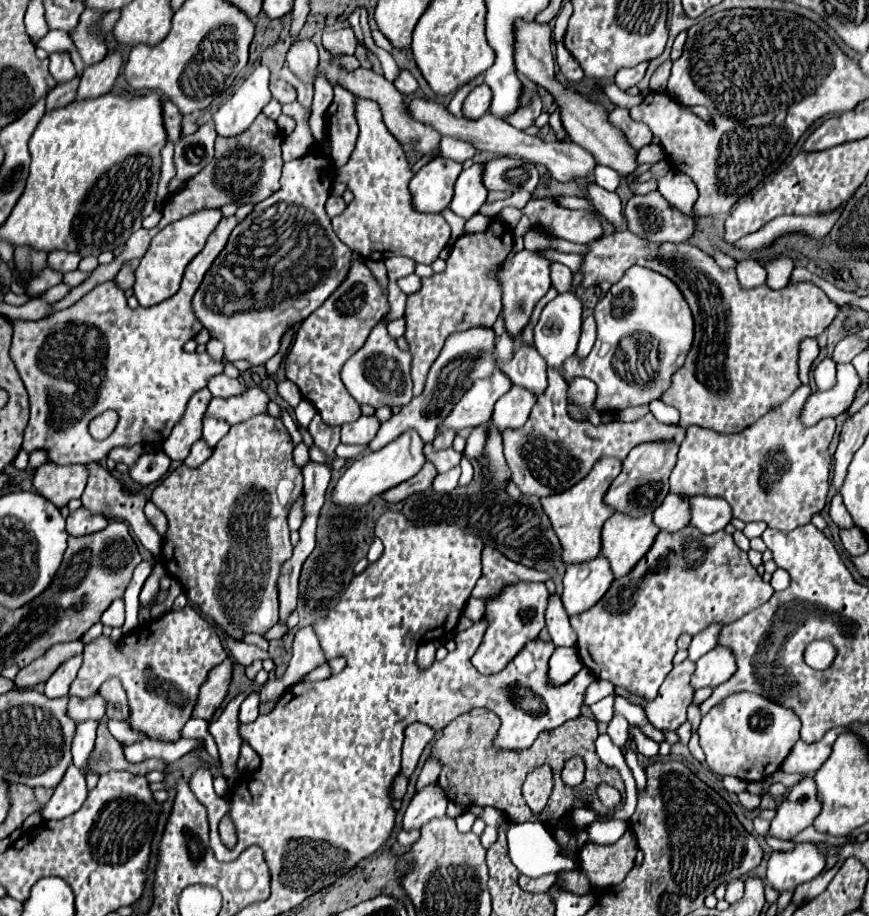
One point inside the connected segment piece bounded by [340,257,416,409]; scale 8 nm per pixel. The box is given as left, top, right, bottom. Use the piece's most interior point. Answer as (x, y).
(378, 373)

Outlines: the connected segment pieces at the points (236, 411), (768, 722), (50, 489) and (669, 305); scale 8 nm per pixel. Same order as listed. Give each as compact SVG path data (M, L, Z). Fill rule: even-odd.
M248 387L244 393L227 399L213 397L206 409L206 417L224 419L234 425L246 421L258 413L264 413L268 405L268 395L260 387Z
M748 691L722 699L702 717L698 727L708 767L718 775L734 775L744 781L762 781L778 771L784 757L800 739L798 731L800 721L790 709Z
M46 461L34 471L32 485L34 489L48 497L56 507L68 505L70 499L82 495L86 487L86 467L84 465L56 465Z
M632 265L618 283L610 287L610 291L598 301L594 309L594 319L598 325L598 339L584 363L576 363L576 357L568 359L564 363L564 377L566 381L572 377L588 377L598 385L598 397L596 397L596 409L624 409L624 407L636 407L646 405L652 399L660 399L662 391L668 389L670 377L684 363L684 355L688 353L688 347L692 345L694 335L694 321L690 307L680 293L680 289L664 275Z

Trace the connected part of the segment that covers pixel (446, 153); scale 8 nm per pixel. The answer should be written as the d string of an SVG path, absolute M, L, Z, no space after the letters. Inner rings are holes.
M442 137L442 141L440 141L440 151L442 151L442 157L460 163L464 163L466 159L472 159L474 153L476 153L476 149L474 149L470 143L464 143L464 141L454 139L454 137Z

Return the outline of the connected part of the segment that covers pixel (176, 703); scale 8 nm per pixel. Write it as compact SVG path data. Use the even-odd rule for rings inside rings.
M194 605L168 611L160 623L146 621L118 641L112 641L108 635L90 641L84 647L84 663L70 685L70 695L94 697L106 679L116 677L122 681L130 701L130 725L142 729L150 739L176 741L180 739L180 729L192 715L200 683L204 683L208 671L222 663L228 653L216 629Z

